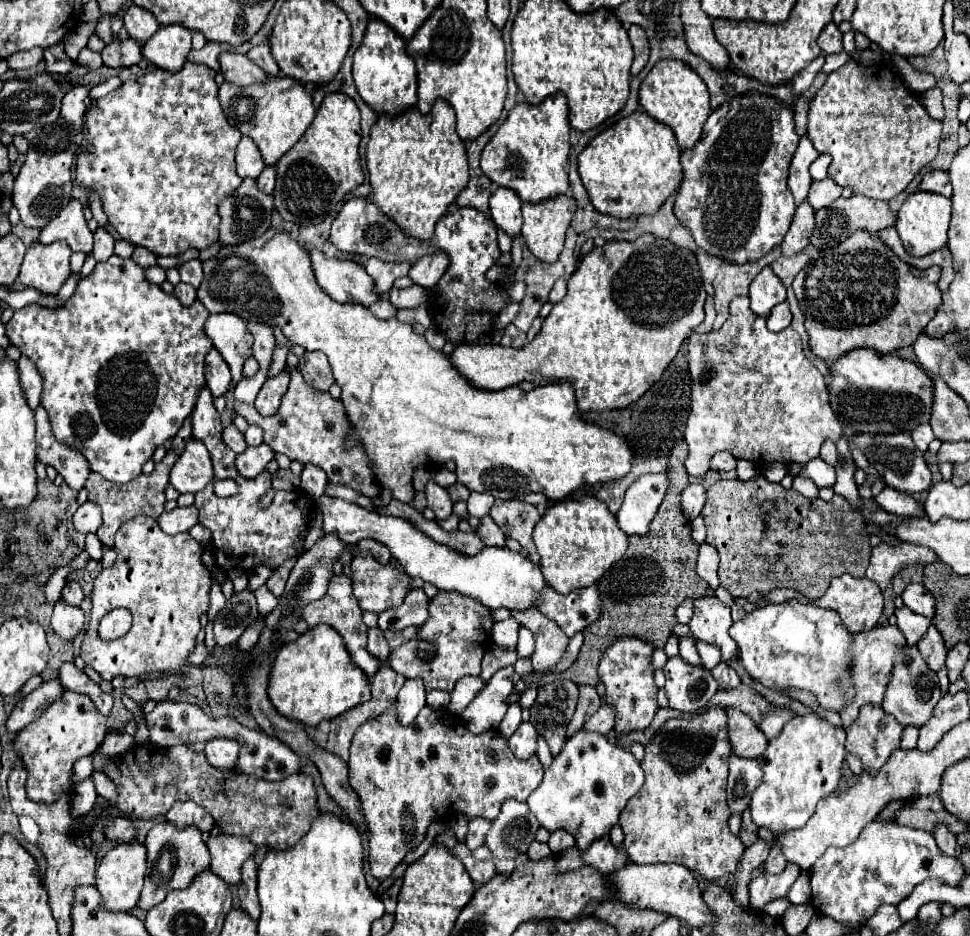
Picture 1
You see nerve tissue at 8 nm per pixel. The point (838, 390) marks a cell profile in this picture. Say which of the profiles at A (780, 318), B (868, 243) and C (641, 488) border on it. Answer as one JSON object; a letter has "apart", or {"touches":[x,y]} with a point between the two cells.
{"A":"apart","B":{"touches":[863,347]},"C":"apart"}

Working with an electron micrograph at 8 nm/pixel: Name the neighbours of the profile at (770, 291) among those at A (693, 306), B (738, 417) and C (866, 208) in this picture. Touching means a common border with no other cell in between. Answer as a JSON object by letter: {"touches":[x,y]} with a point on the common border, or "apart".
{"A":"apart","B":{"touches":[752,309]},"C":"apart"}

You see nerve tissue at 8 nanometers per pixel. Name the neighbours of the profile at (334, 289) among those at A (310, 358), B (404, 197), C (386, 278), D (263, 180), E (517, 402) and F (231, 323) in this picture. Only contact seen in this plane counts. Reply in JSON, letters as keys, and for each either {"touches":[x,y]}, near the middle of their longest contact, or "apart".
{"A":"apart","B":"apart","C":{"touches":[373,280]},"D":"apart","E":{"touches":[324,289]},"F":"apart"}

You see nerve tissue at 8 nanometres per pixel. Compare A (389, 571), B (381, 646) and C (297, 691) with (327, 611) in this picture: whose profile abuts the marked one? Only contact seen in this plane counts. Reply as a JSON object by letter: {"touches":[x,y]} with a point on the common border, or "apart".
{"A":{"touches":[354,595]},"B":{"touches":[368,649]},"C":{"touches":[345,646]}}

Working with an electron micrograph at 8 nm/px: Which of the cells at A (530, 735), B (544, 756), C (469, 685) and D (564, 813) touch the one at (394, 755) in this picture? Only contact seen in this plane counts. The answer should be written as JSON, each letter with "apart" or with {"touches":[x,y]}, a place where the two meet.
{"A":{"touches":[516,755]},"B":{"touches":[539,761]},"C":{"touches":[453,713]},"D":{"touches":[537,786]}}

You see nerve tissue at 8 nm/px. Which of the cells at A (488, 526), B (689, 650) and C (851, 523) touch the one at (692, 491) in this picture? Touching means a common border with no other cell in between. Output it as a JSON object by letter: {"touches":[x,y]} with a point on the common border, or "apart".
{"A":"apart","B":"apart","C":{"touches":[705,501]}}

